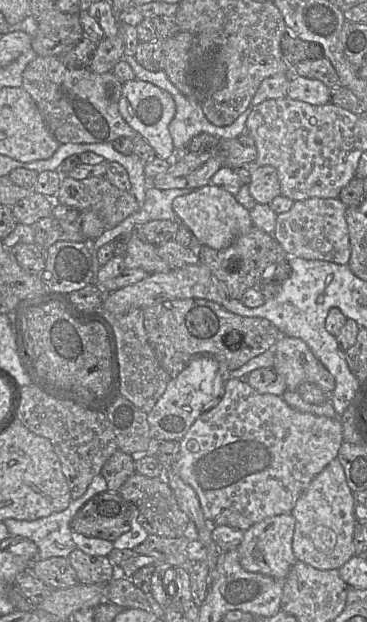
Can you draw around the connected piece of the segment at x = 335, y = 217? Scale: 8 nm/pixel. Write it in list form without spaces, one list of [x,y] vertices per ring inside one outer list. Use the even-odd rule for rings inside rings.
[[[308,198],[294,201],[287,212],[277,215],[273,236],[286,253],[308,260],[324,260],[347,265],[350,242],[345,211],[347,206],[339,198]]]

